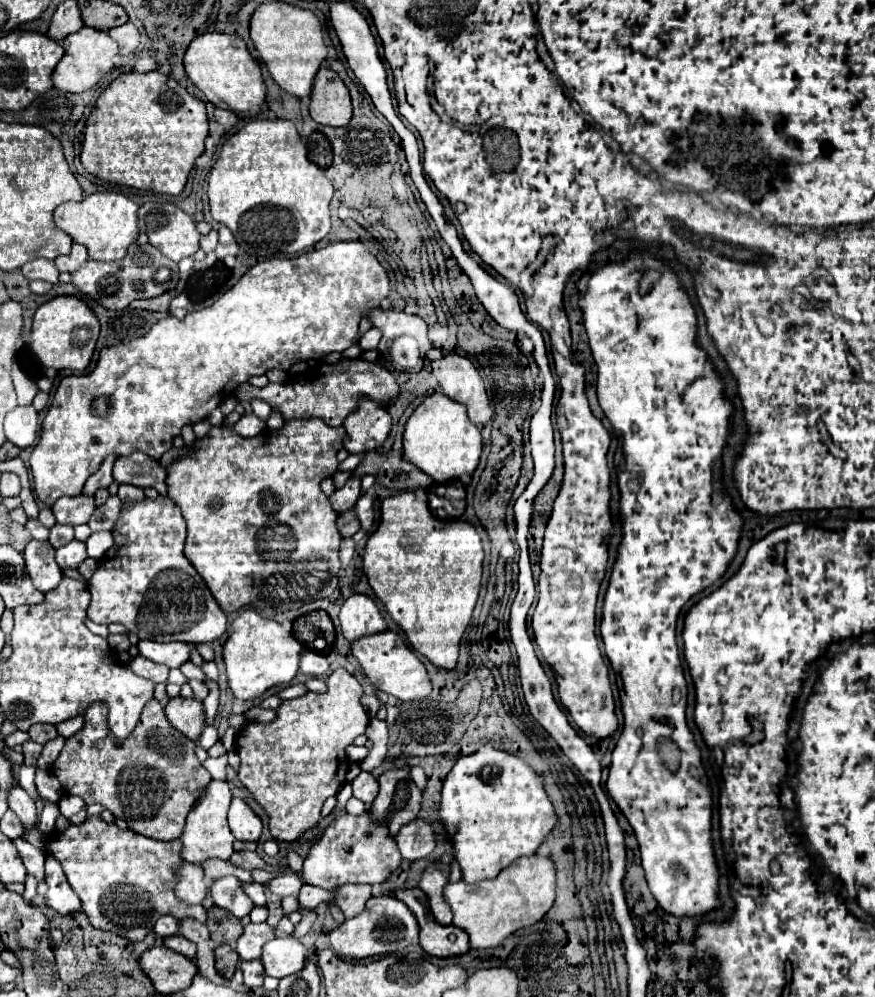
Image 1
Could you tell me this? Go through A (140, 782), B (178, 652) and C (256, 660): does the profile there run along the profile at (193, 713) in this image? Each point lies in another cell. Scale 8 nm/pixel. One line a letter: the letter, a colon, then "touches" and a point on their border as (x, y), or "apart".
A: touches (176, 728)
B: apart
C: apart

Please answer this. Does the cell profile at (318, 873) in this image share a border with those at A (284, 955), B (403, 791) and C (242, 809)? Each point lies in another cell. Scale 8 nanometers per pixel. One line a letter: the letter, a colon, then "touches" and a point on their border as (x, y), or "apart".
A: apart
B: touches (382, 823)
C: apart

